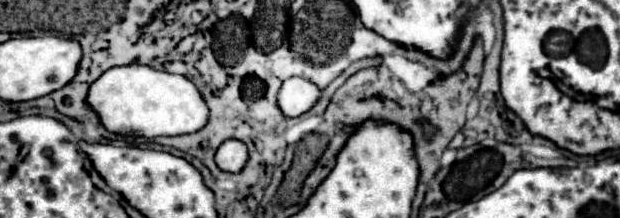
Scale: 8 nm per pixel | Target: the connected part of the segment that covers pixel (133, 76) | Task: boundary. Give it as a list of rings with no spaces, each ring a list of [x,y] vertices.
[[[148,65],[112,67],[92,83],[88,103],[98,113],[102,125],[120,135],[160,137],[194,133],[200,131],[210,117],[210,109],[202,93],[188,77],[172,75]]]

